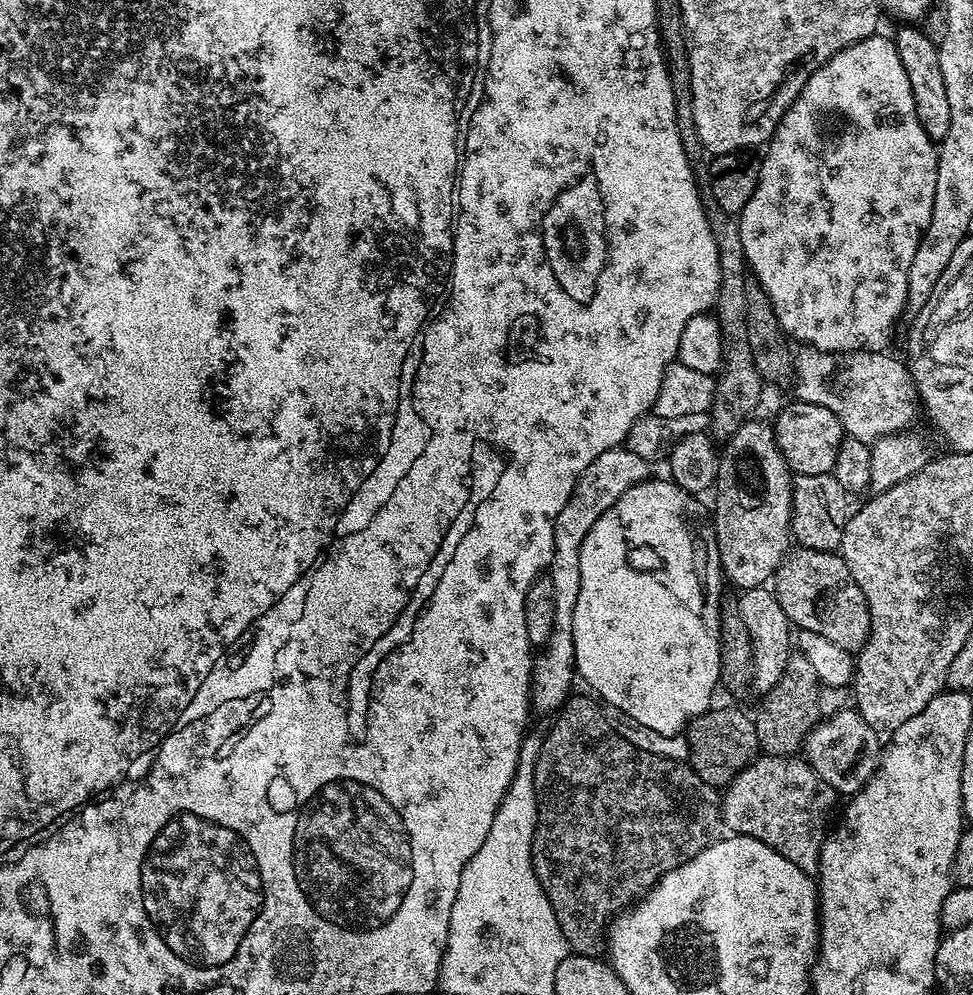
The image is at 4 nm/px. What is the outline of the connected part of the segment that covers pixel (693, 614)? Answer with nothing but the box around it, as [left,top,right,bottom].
[572,478,726,736]

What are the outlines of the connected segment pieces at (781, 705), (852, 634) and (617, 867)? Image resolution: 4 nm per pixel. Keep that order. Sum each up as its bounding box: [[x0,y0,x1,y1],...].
[[754,650,822,758],[774,546,870,654],[532,695,725,956]]

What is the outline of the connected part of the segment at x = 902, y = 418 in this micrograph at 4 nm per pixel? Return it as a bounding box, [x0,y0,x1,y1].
[794,346,922,445]

